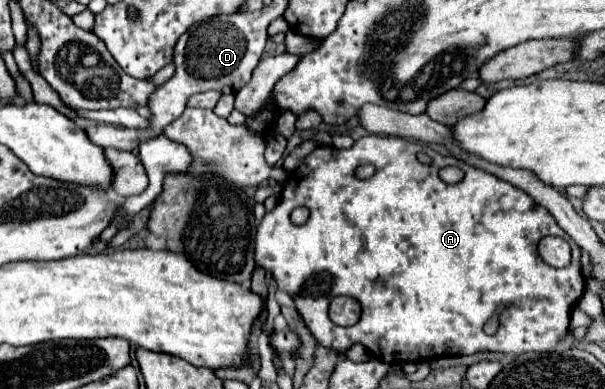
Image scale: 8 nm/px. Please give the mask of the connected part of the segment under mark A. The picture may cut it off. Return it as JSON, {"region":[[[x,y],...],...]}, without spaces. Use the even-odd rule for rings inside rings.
{"region":[[[369,134],[365,138],[359,138],[351,148],[347,150],[337,150],[333,146],[317,146],[301,164],[299,168],[295,168],[293,172],[289,172],[289,178],[287,178],[287,184],[283,184],[283,192],[279,196],[279,204],[265,214],[265,218],[261,220],[261,224],[257,226],[257,232],[255,232],[255,264],[261,266],[263,270],[271,272],[273,278],[277,280],[279,284],[279,290],[285,290],[293,300],[295,300],[295,306],[301,314],[301,318],[305,320],[307,328],[311,330],[311,334],[315,336],[315,340],[337,352],[339,356],[345,356],[345,352],[353,346],[353,344],[363,344],[367,348],[367,352],[371,352],[371,356],[375,356],[377,360],[385,362],[385,364],[391,364],[391,366],[397,366],[397,364],[403,364],[403,362],[421,362],[425,358],[441,358],[441,356],[461,356],[461,354],[475,354],[475,352],[503,352],[503,354],[523,354],[523,352],[551,352],[555,350],[555,346],[569,334],[569,312],[571,308],[577,304],[579,296],[583,294],[585,290],[585,282],[583,282],[583,276],[581,276],[581,262],[579,262],[579,254],[581,254],[581,248],[569,238],[565,236],[565,230],[561,230],[553,216],[549,214],[547,208],[539,206],[533,202],[533,198],[515,188],[513,184],[481,170],[481,168],[475,168],[451,154],[439,154],[435,152],[433,148],[429,148],[427,144],[421,144],[421,142],[413,142],[413,140],[405,140],[405,138],[397,138],[397,136],[379,136],[379,134]],[[419,152],[425,152],[427,156],[431,156],[433,164],[431,166],[425,166],[417,160],[417,154]],[[363,164],[373,164],[375,166],[375,174],[371,178],[367,178],[367,182],[363,182],[361,178],[355,176],[355,170]],[[441,166],[459,166],[463,172],[465,172],[465,178],[459,182],[459,184],[445,184],[441,178],[439,178],[439,168]],[[297,206],[307,206],[311,210],[311,216],[309,220],[303,224],[303,226],[297,226],[291,222],[291,212],[297,208]],[[543,236],[561,236],[569,242],[571,246],[571,264],[565,266],[565,268],[553,268],[549,264],[545,264],[541,260],[541,256],[537,254],[537,244]],[[335,296],[351,296],[351,298],[357,298],[363,312],[361,312],[361,320],[355,324],[355,326],[349,326],[349,328],[341,328],[337,324],[331,322],[327,310],[329,310],[329,302],[331,298]],[[493,314],[499,314],[499,330],[497,334],[493,336],[487,336],[483,326],[485,322],[493,316]]]}

